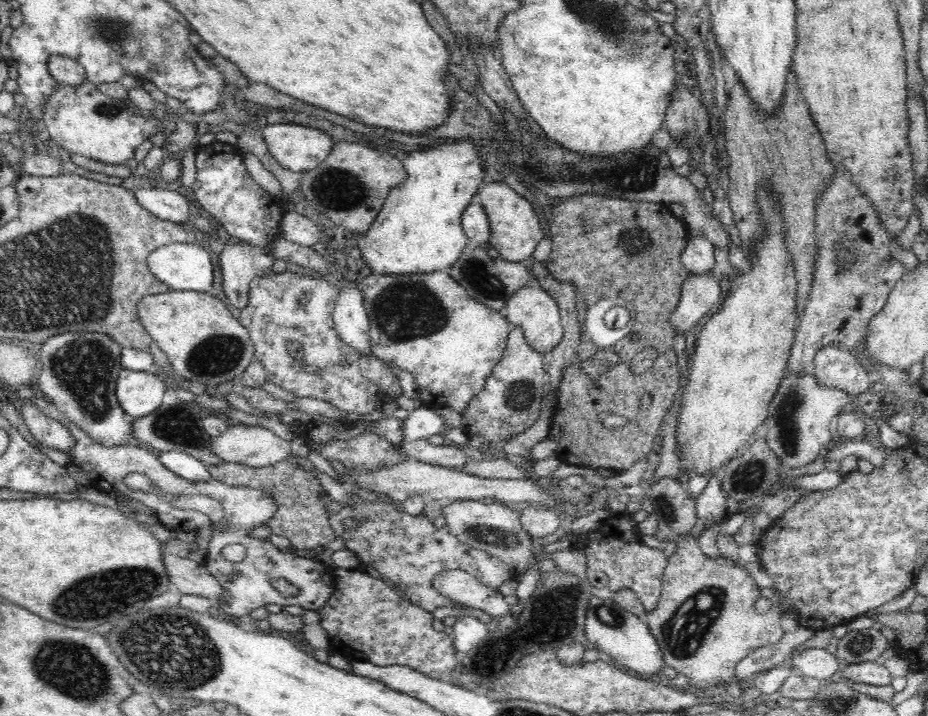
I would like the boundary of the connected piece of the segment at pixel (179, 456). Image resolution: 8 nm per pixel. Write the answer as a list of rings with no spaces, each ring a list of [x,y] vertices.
[[[177,450],[156,452],[158,460],[172,473],[191,482],[208,482],[210,472],[200,460]]]

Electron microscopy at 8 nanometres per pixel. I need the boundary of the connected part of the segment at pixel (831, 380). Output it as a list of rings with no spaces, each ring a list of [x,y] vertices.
[[[831,345],[824,346],[818,350],[813,361],[815,384],[819,384],[822,390],[833,388],[834,390],[842,391],[846,395],[859,395],[868,393],[868,386],[875,377],[871,377],[866,373],[866,369],[856,361],[856,358],[851,352],[844,351],[842,348],[833,348]]]

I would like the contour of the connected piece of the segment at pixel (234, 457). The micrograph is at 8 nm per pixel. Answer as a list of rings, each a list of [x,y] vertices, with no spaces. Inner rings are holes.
[[[239,424],[232,426],[211,440],[210,450],[221,460],[222,464],[234,467],[261,469],[282,462],[290,454],[290,441],[278,437],[272,430],[266,428],[252,428]]]

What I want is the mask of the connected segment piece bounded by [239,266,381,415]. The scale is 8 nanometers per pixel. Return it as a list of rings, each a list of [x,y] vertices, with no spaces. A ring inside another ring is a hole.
[[[290,266],[281,272],[268,269],[254,277],[250,283],[250,298],[239,319],[240,323],[246,326],[255,345],[255,358],[266,368],[268,381],[292,392],[295,397],[320,400],[340,411],[369,414],[376,408],[381,388],[362,373],[359,366],[361,354],[342,340],[336,329],[333,310],[339,291],[324,277],[307,275],[303,269],[297,266]],[[295,343],[302,347],[302,358],[293,358],[289,350]]]

